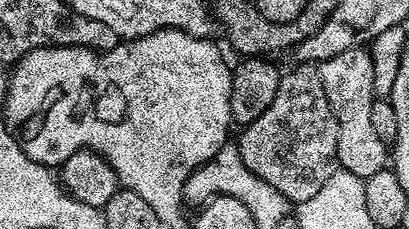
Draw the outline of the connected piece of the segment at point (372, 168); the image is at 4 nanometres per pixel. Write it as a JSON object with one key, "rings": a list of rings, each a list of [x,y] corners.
{"rings":[[[364,47],[347,49],[319,62],[318,68],[326,99],[330,99],[330,107],[338,119],[336,159],[339,168],[363,179],[370,175],[378,175],[378,171],[389,168],[390,145],[389,142],[378,139],[370,119],[370,107],[376,97],[371,52]]]}

